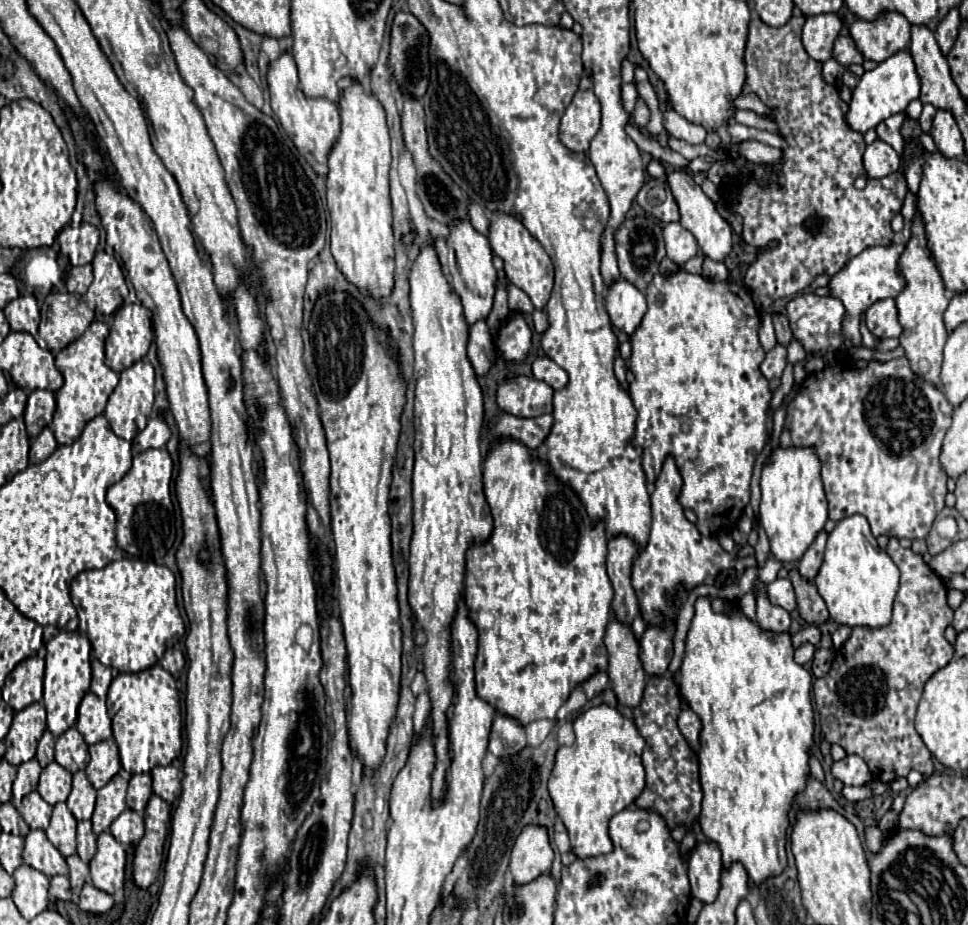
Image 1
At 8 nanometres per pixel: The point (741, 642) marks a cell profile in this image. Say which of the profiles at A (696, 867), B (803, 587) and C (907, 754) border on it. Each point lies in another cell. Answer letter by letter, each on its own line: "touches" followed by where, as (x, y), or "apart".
A: touches (718, 848)
B: apart
C: touches (813, 701)

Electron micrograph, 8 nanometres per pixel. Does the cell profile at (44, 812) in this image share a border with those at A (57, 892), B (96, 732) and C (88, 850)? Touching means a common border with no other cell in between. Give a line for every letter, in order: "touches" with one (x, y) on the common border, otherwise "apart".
A: apart
B: apart
C: apart

